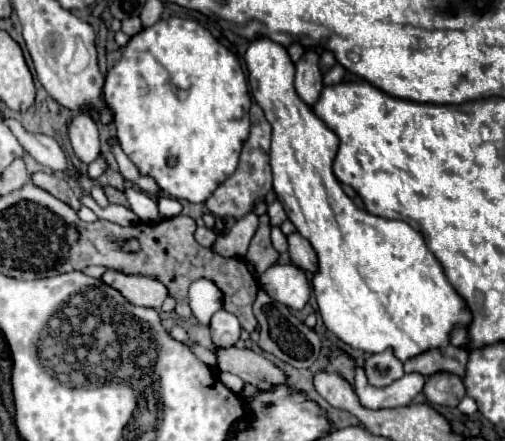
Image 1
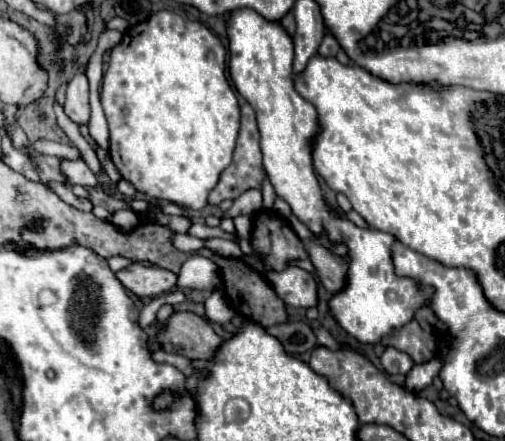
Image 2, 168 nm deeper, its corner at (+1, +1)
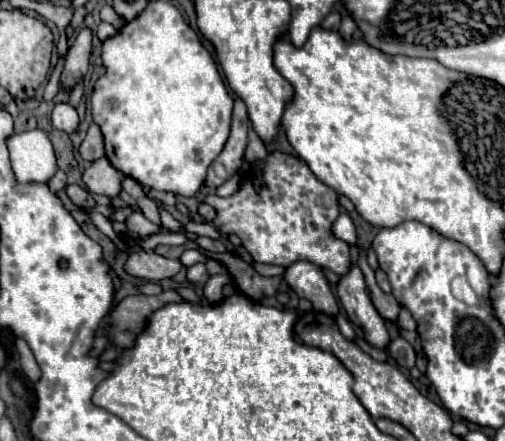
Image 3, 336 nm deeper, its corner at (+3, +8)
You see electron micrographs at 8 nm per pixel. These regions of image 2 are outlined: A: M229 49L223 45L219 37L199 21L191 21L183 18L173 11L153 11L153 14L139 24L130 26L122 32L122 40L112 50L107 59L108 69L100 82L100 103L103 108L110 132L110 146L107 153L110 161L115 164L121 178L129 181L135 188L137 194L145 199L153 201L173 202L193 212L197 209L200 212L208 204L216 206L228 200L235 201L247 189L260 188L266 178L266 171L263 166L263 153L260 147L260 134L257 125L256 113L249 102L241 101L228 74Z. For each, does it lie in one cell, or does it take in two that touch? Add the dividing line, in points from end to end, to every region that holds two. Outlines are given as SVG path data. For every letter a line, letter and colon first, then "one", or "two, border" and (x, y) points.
A: two, border (241, 101), (238, 135), (231, 160), (208, 193), (208, 203)

